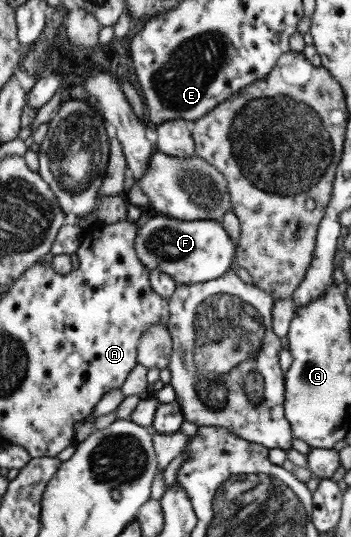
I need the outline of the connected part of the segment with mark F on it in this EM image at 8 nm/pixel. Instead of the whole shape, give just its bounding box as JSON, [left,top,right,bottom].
[135,214,239,284]

